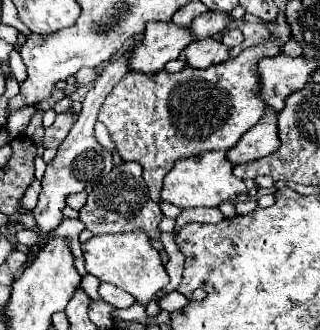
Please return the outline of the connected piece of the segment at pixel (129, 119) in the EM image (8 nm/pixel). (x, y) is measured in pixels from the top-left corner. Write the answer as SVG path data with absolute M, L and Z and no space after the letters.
M264 41L262 45L244 49L238 57L210 69L192 69L186 65L180 73L160 71L152 79L142 73L126 73L126 77L118 81L106 97L98 119L108 127L120 157L144 167L144 181L152 201L162 201L162 179L178 159L196 157L204 151L228 151L260 121L264 103L258 95L258 75L254 65L260 57L280 53L276 41Z

